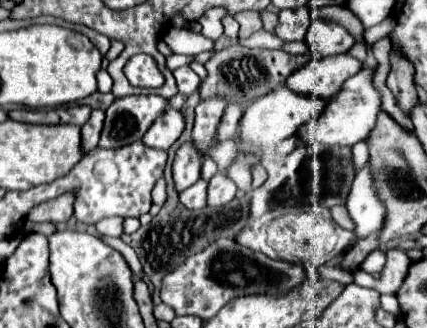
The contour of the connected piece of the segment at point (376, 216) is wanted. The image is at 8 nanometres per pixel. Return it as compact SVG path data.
M367 165L355 177L351 193L349 193L347 203L345 203L349 217L355 223L353 245L359 239L365 239L367 235L381 229L381 221L383 221L383 215L385 215L385 207L381 207L371 181L373 181L373 177L371 177L369 165Z

